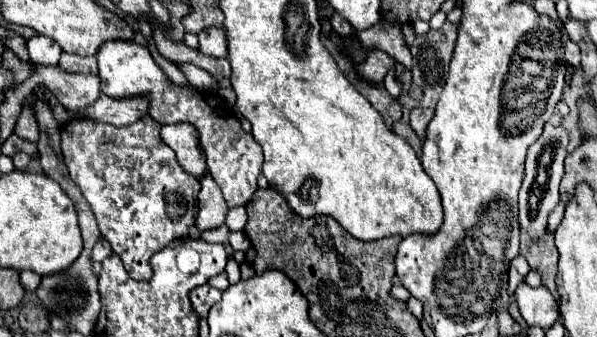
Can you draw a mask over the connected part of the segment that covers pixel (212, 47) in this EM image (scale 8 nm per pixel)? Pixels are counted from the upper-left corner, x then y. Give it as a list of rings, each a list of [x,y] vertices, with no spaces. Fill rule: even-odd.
[[[206,28],[200,32],[200,52],[212,58],[224,58],[228,54],[228,42],[224,30],[220,28]]]

